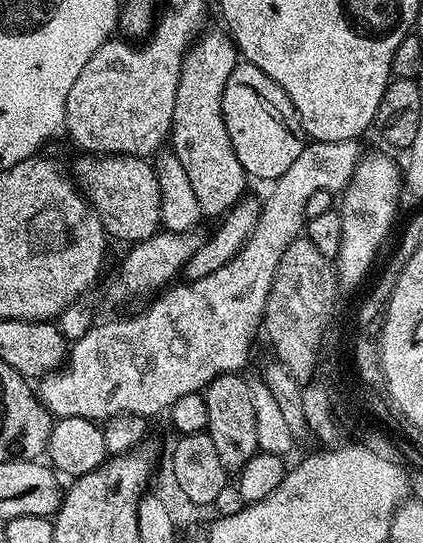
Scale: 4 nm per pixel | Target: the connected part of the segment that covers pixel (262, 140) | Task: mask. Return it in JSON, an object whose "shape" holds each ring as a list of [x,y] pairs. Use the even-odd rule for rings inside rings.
{"shape":[[[246,62],[236,64],[233,74],[229,74],[229,82],[225,82],[221,110],[225,130],[229,130],[233,142],[233,154],[237,154],[237,162],[241,162],[252,181],[274,182],[293,166],[297,154],[301,154],[305,133],[293,102],[289,102],[285,90],[281,90],[269,74],[257,70],[257,66]]]}

